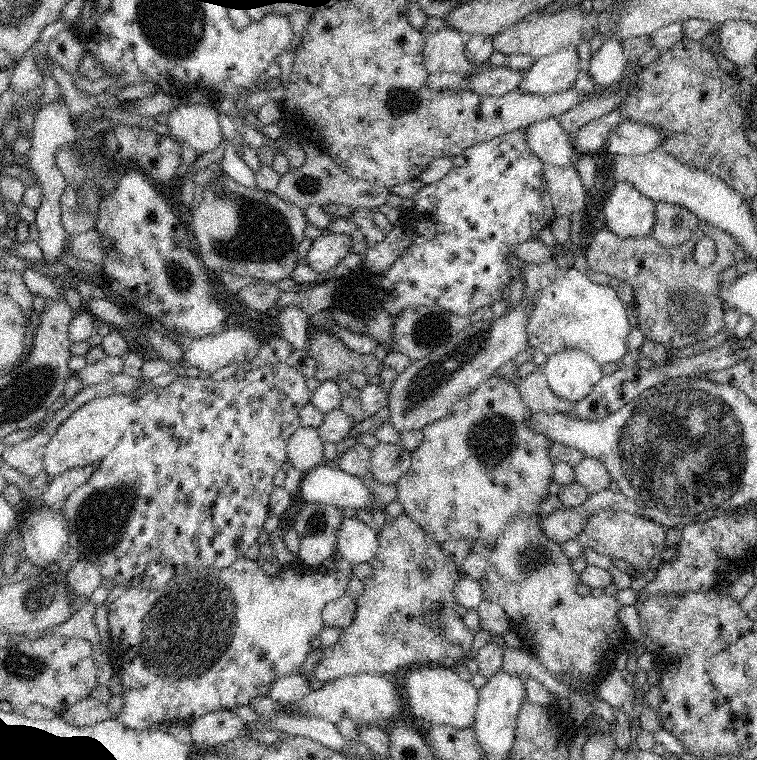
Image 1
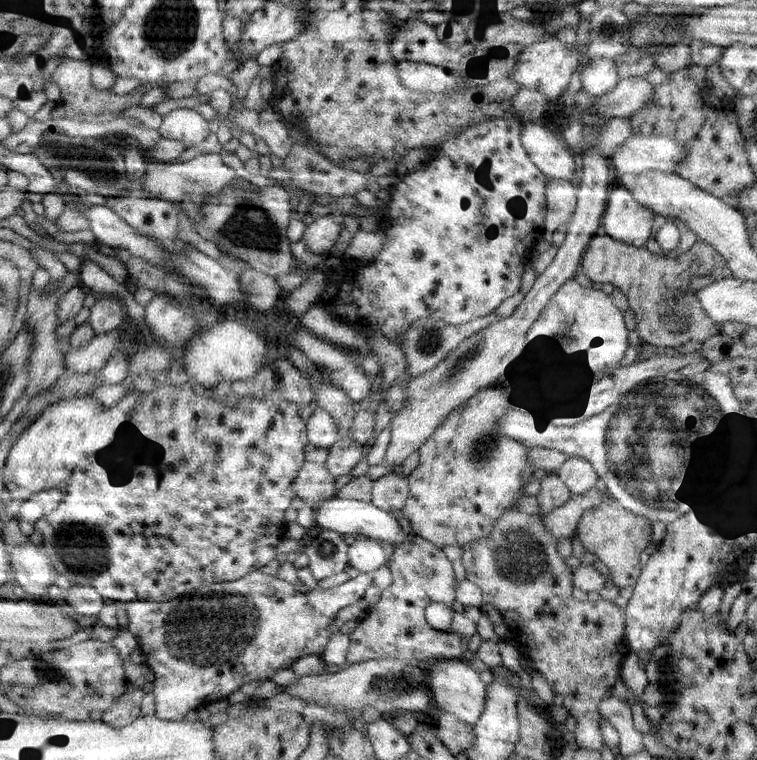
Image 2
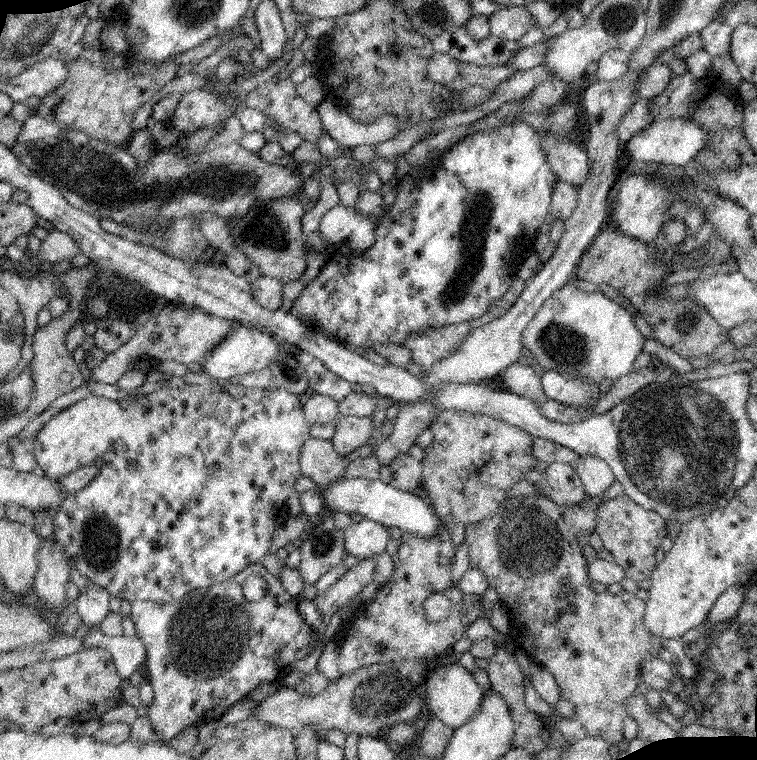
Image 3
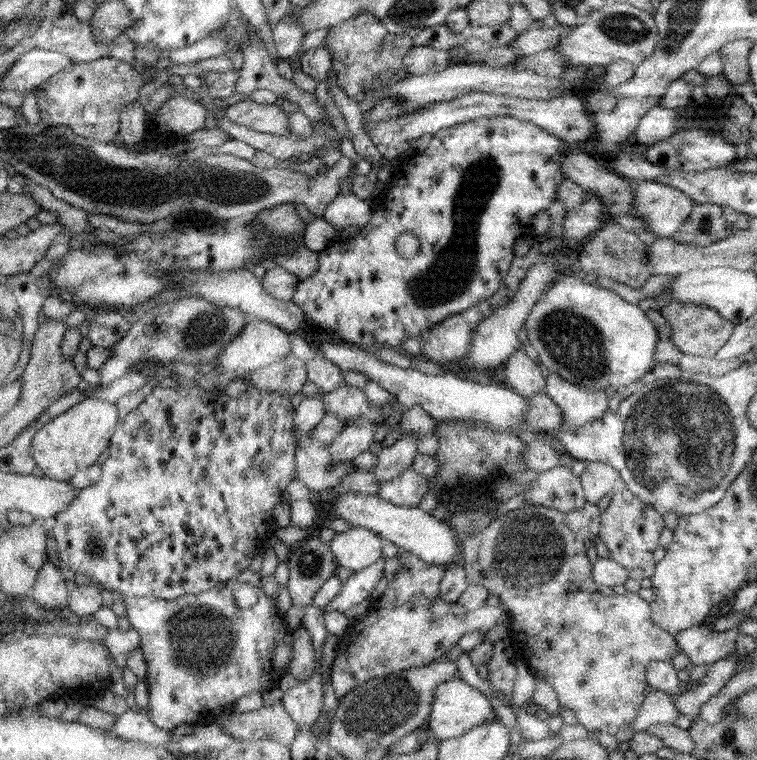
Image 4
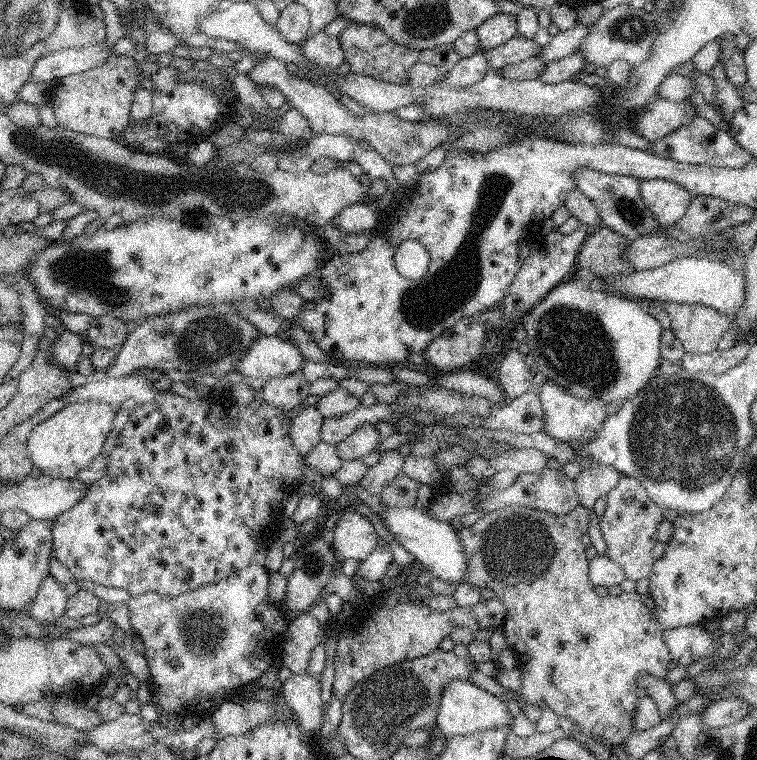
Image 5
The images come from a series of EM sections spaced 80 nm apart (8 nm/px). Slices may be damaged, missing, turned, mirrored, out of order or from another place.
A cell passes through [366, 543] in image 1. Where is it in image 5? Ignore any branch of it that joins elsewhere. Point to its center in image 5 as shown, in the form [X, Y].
[354, 537]

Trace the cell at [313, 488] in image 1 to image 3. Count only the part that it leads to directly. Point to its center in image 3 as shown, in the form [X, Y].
[356, 496]

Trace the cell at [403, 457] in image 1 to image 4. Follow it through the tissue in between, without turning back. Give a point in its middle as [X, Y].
[407, 489]

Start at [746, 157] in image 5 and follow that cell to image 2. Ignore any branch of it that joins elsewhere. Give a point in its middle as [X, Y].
[637, 154]

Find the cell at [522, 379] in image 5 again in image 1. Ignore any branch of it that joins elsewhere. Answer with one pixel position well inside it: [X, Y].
[535, 394]

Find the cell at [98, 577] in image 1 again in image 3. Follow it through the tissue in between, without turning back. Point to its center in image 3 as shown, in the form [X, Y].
[95, 604]

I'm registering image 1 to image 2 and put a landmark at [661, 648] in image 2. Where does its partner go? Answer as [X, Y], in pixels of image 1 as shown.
[671, 633]

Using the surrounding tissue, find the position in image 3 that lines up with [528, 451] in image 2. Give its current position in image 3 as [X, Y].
[543, 443]

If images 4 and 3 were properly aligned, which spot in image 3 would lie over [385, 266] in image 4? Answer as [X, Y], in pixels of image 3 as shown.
[385, 281]

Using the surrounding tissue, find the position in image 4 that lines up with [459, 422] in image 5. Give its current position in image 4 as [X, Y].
[470, 417]

